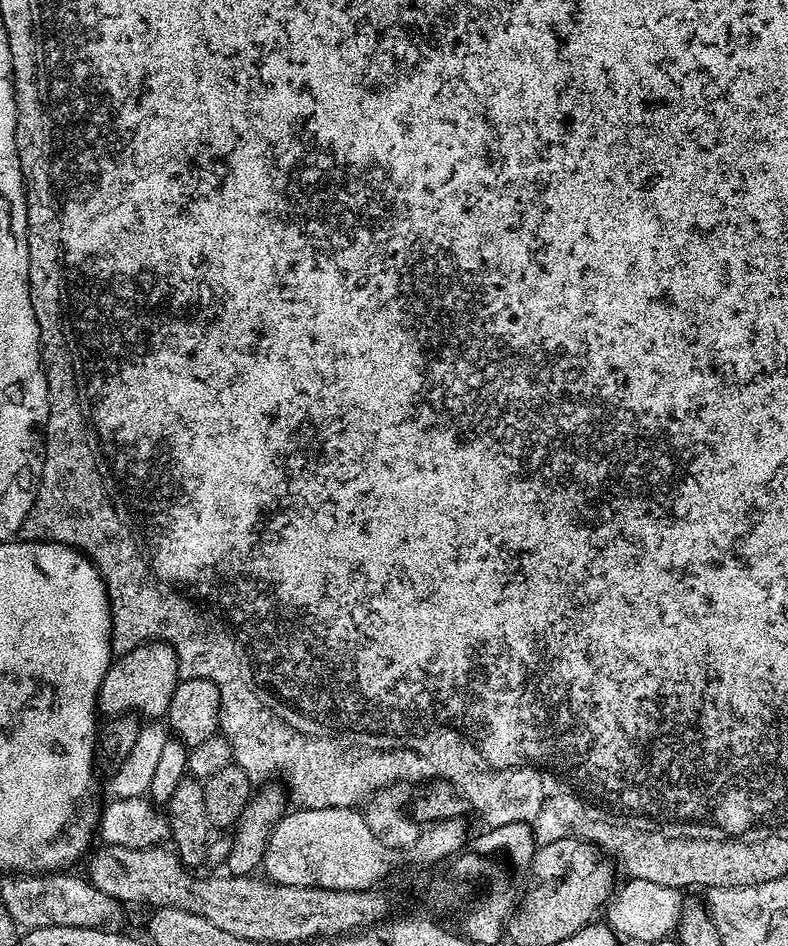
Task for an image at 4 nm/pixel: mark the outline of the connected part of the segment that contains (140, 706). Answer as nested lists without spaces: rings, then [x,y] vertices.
[[[163,640],[139,644],[134,650],[117,655],[109,664],[108,673],[106,678],[102,678],[102,686],[96,699],[99,715],[104,718],[124,718],[129,714],[140,718],[163,717],[181,679],[180,663],[172,647]]]

